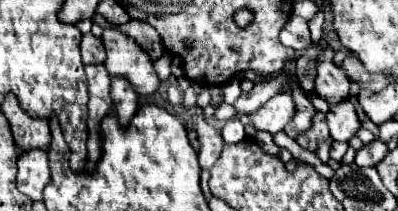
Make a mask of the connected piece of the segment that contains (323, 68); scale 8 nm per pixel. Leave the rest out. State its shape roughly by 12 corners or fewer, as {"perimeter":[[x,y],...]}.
{"perimeter":[[326,40],[318,62],[316,92],[338,104],[350,98],[350,80],[332,62]]}

